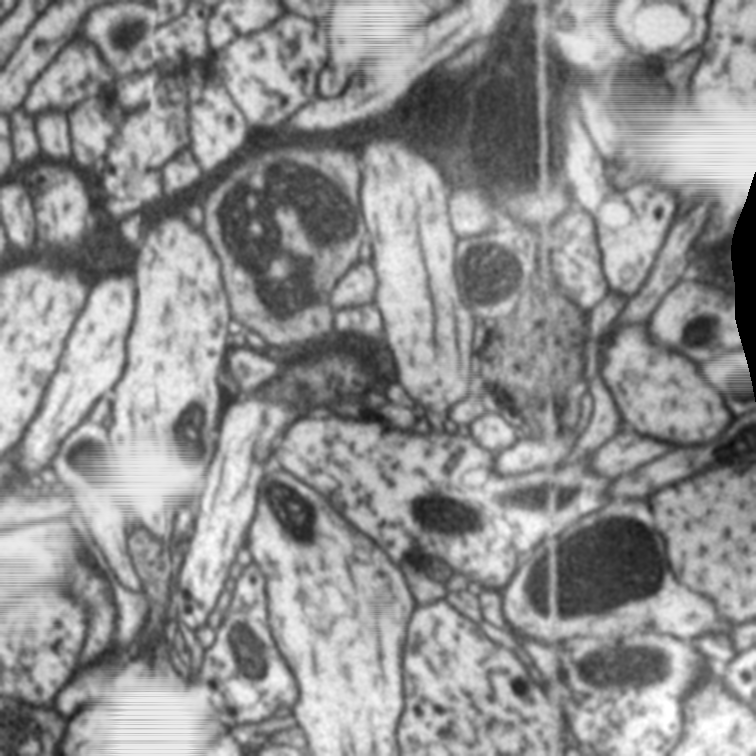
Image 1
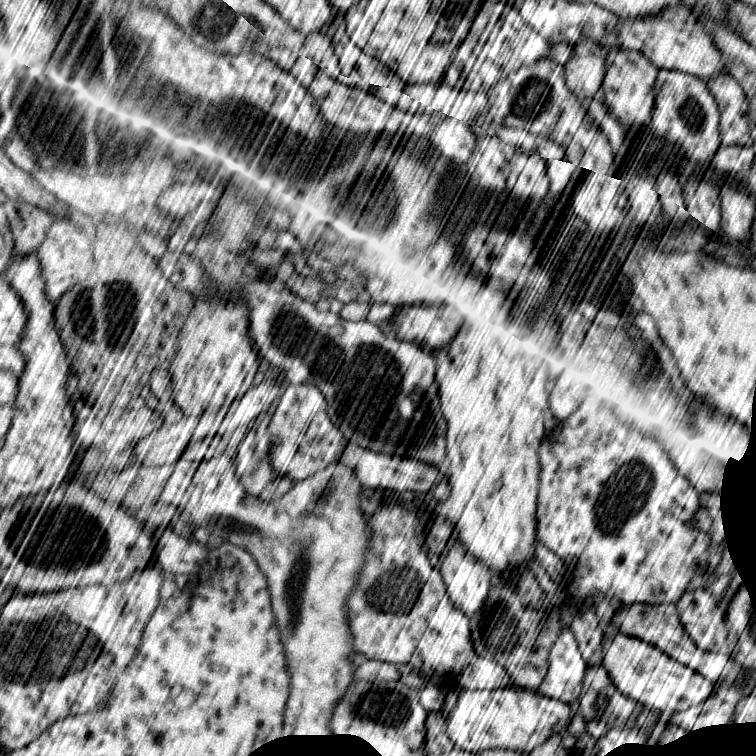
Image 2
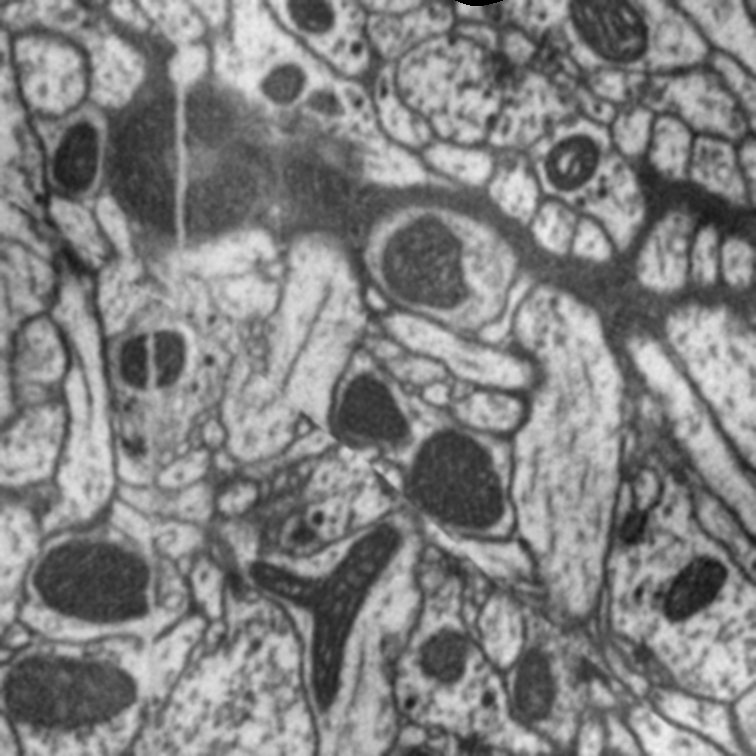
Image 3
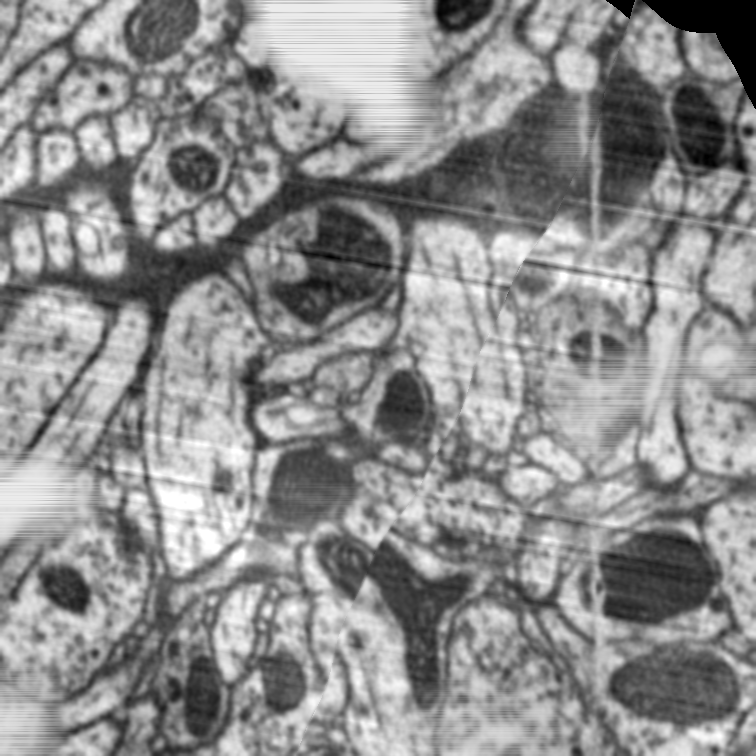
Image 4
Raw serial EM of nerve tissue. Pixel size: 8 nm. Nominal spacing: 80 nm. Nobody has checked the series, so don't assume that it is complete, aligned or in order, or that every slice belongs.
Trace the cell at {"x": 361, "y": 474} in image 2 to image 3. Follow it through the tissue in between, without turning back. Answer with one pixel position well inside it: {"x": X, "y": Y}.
{"x": 508, "y": 559}

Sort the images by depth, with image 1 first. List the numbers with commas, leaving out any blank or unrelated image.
1, 4, 3, 2

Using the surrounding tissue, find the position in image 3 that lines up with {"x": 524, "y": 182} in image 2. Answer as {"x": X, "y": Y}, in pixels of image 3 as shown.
{"x": 589, "y": 258}

